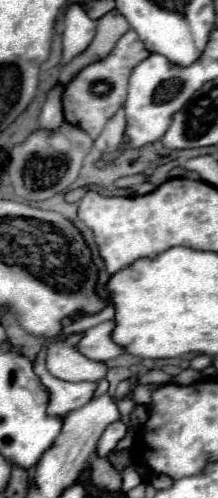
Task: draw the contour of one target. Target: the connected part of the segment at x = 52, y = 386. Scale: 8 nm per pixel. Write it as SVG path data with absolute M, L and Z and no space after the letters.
M38 357L38 363L34 365L34 373L50 393L50 401L46 409L50 417L64 417L66 413L80 409L90 401L92 391L96 387L96 383L68 383L68 381L50 377L50 373L44 367L44 357Z

